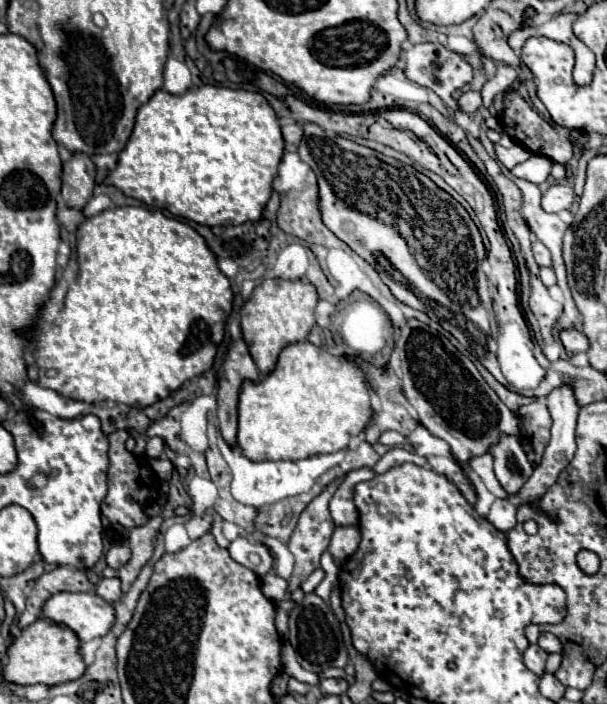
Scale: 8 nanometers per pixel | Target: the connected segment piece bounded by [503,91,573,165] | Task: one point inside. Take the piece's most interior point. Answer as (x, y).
(523, 124)

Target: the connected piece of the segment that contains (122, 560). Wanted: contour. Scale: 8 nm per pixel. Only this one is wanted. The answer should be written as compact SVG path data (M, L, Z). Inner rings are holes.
M113 545L105 555L107 565L113 569L119 569L121 565L125 565L129 561L129 557L131 557L131 551L127 545Z

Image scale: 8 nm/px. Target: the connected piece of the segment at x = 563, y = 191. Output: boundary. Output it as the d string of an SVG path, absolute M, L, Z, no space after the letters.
M553 185L549 187L549 191L543 195L541 207L547 213L559 213L563 209L569 209L573 203L573 189L569 185Z

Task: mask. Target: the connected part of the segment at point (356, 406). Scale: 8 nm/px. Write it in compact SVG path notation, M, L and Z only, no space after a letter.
M309 341L287 345L273 371L261 381L243 381L239 393L239 429L237 447L251 461L281 461L305 459L317 453L335 453L349 445L349 439L359 435L371 419L371 401L365 373L355 363L341 363L331 353L315 347Z

